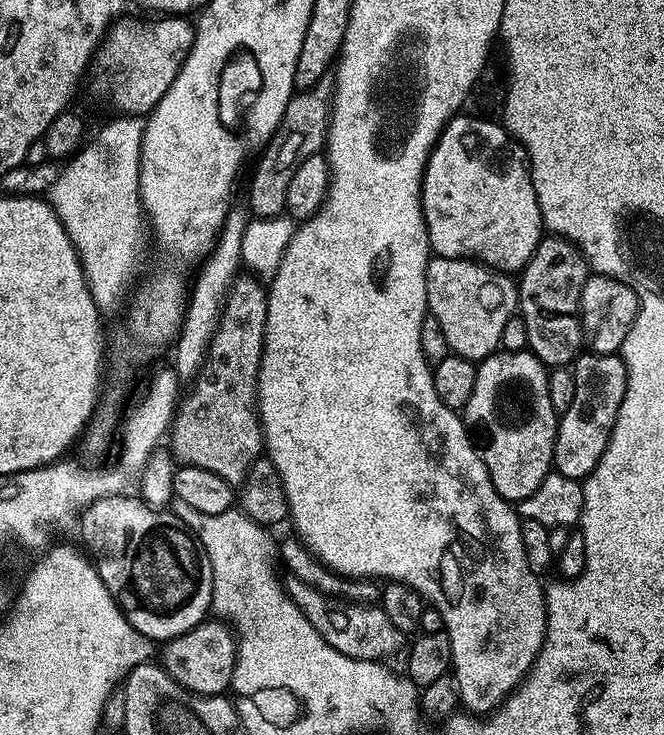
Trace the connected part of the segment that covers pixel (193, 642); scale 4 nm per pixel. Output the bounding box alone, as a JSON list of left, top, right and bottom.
[162,618,237,696]

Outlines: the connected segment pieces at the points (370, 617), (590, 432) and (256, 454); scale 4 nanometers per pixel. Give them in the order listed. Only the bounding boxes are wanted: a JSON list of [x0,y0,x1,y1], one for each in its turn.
[[286,578,406,662],[552,350,628,481],[170,275,268,486]]

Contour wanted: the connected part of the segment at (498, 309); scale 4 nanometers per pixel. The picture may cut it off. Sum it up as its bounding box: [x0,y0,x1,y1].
[426,255,518,360]

